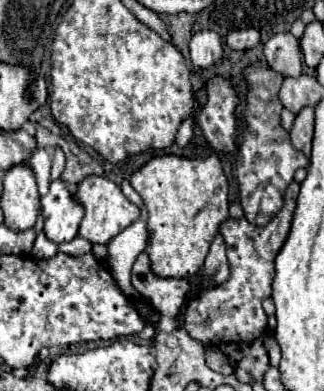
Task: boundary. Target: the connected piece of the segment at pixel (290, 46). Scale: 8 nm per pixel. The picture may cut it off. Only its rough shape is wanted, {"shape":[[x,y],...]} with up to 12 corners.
{"shape":[[291,32],[265,42],[265,60],[281,76],[301,74],[299,40]]}

